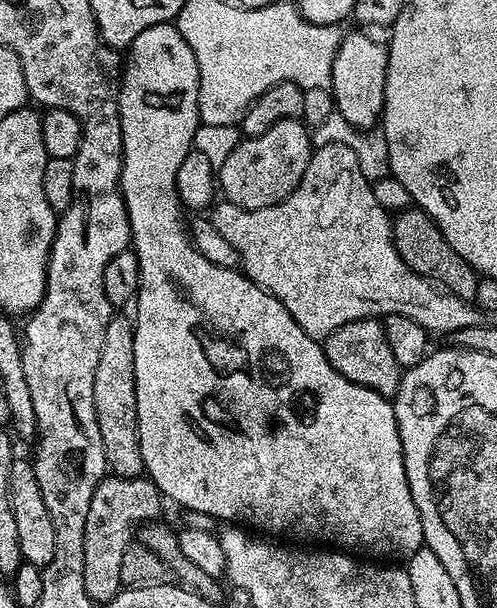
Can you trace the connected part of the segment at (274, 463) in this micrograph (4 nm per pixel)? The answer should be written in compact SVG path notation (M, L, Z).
M175 23L154 25L141 31L141 35L137 35L137 39L133 39L133 43L126 50L125 68L122 70L119 86L119 118L123 140L123 166L119 189L123 192L125 211L129 215L130 248L135 250L141 267L139 296L133 305L133 310L135 309L133 367L137 379L137 427L146 476L168 502L176 501L183 511L204 513L213 519L219 520L220 517L223 523L238 523L252 530L260 529L263 532L260 534L270 535L275 539L312 537L315 543L326 543L328 546L338 547L343 551L354 551L359 555L372 553L375 556L372 558L375 559L391 559L387 557L410 559L416 551L424 548L425 542L421 515L417 511L417 503L413 503L409 479L405 475L394 404L377 391L361 387L336 371L329 363L322 344L316 338L305 335L301 327L297 327L297 319L293 319L293 315L285 311L285 307L272 293L267 293L259 285L254 285L239 269L226 269L209 263L209 259L205 259L205 255L201 255L201 251L195 249L185 217L183 221L185 206L179 199L175 184L177 171L185 160L185 155L193 152L195 132L199 130L201 124L198 97L197 59L177 25Z

